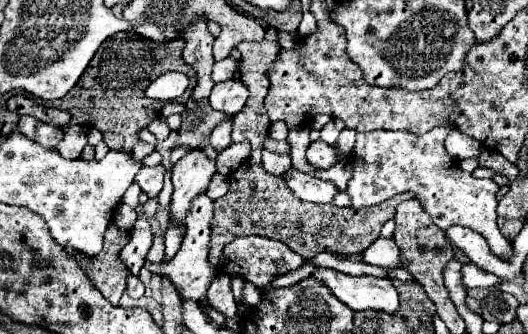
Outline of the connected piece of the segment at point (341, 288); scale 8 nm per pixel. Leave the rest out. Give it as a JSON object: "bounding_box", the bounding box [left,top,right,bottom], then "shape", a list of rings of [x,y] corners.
{"bounding_box":[313,269,401,313],"shape":[[[319,269],[313,273],[315,279],[323,281],[339,301],[355,311],[375,309],[385,313],[397,313],[401,307],[401,297],[391,279],[379,277],[351,277],[335,269]]]}

